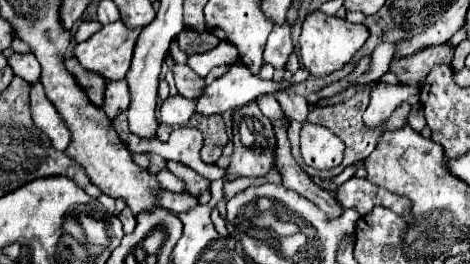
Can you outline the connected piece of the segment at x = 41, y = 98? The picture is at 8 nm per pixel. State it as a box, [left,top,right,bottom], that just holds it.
[29,82,69,150]

